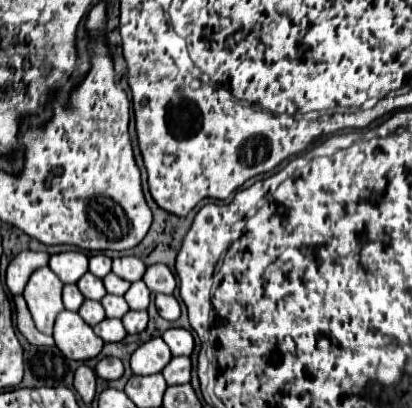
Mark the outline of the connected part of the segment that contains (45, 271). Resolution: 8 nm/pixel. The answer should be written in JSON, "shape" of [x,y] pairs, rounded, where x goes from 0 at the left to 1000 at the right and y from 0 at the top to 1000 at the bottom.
{"shape":[[[107,652],[73,676],[73,691],[58,711],[58,730],[78,765],[87,804],[117,824],[126,824],[136,775],[155,760],[150,706],[155,696],[146,681],[117,652]]]}

